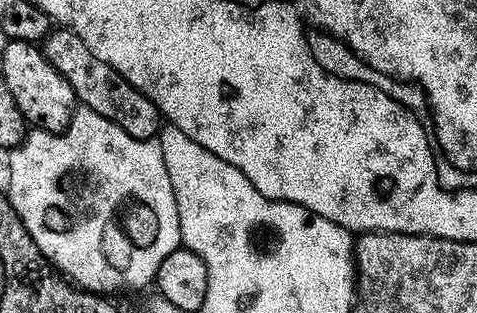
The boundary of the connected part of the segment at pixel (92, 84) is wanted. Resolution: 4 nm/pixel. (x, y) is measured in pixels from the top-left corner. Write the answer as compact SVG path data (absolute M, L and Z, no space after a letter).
M53 29L42 43L42 53L45 60L63 76L66 84L70 84L70 88L76 93L76 101L79 105L89 106L91 110L98 112L98 116L106 116L106 120L118 124L122 132L135 138L155 139L159 135L162 125L160 109L144 94L138 93L117 70L110 68L102 60L98 60L98 56L94 56L94 52L90 52L90 48L86 48L86 44L82 44L82 40L78 40L78 36L71 30Z

